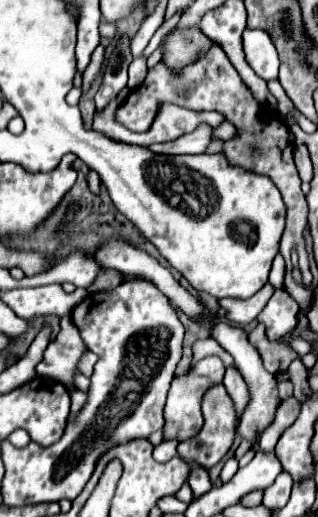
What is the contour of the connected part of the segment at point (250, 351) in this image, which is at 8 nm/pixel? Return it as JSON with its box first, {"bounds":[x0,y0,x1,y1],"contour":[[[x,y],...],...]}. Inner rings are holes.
{"bounds":[210,322,278,440],"contour":[[[210,322],[210,334],[212,338],[226,350],[232,354],[238,370],[242,372],[248,388],[250,388],[250,394],[252,394],[252,402],[248,404],[248,408],[244,410],[242,414],[242,420],[240,420],[240,426],[238,426],[238,434],[246,440],[252,440],[258,432],[262,432],[272,420],[274,420],[274,414],[276,414],[276,406],[278,406],[278,392],[276,392],[276,376],[266,372],[264,366],[262,366],[262,360],[256,352],[256,348],[248,342],[246,338],[246,332],[238,326],[228,326],[228,324],[214,324]]]}

